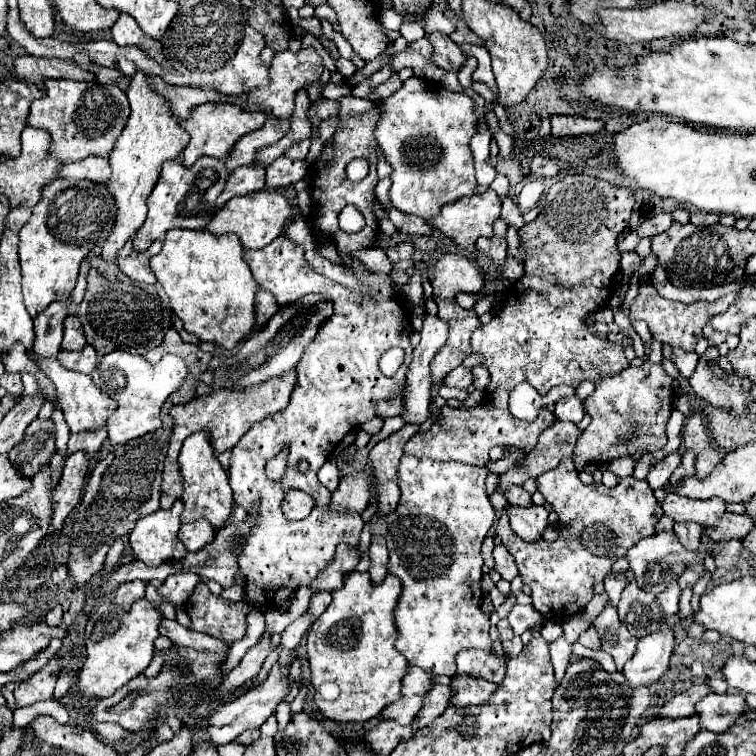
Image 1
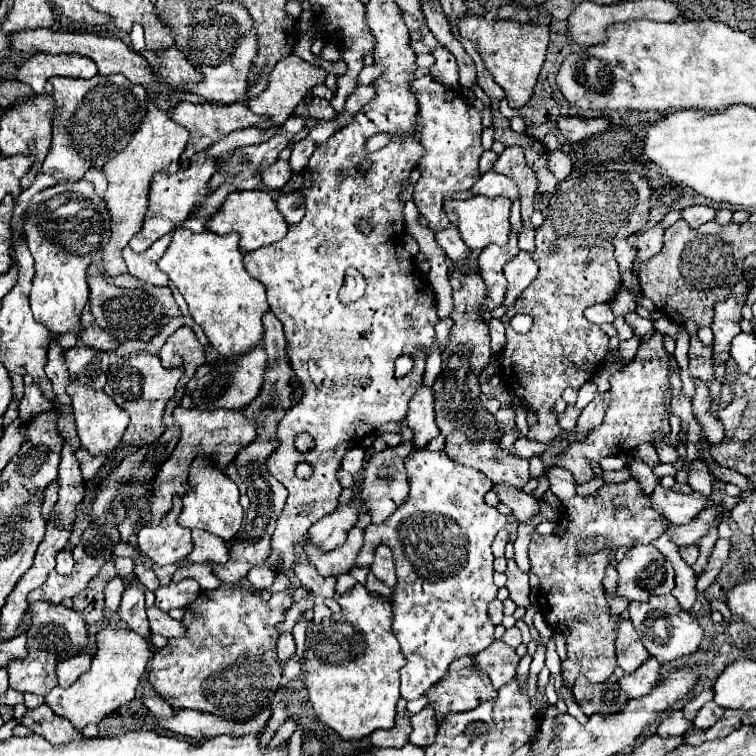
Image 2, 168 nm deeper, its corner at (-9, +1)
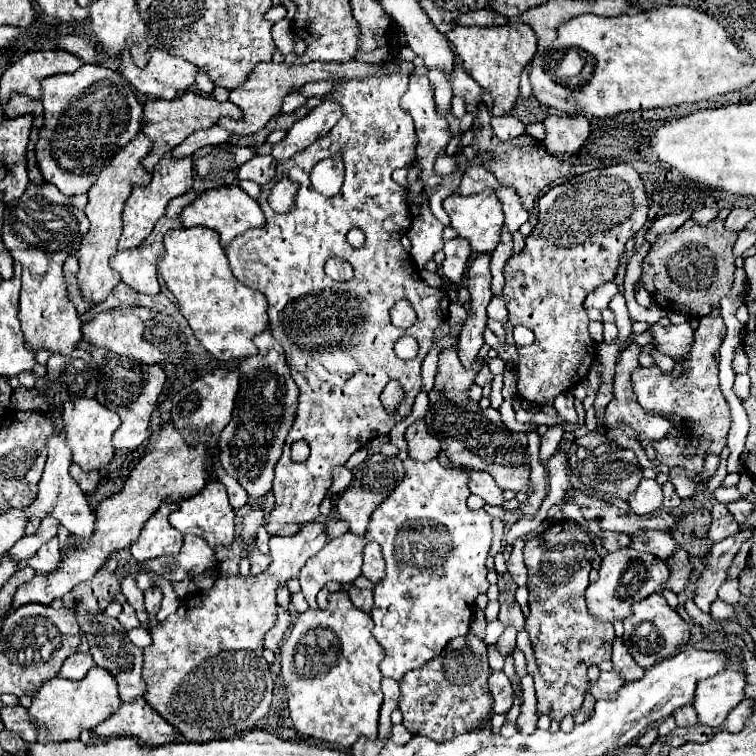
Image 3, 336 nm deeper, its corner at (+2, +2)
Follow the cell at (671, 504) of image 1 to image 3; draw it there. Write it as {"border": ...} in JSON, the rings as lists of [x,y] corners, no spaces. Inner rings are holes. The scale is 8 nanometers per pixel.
{"border":[[[642,478],[636,488],[636,496],[632,496],[632,500],[628,500],[628,504],[630,504],[632,512],[636,512],[636,514],[650,514],[650,512],[658,510],[662,506],[660,484],[656,480]]]}

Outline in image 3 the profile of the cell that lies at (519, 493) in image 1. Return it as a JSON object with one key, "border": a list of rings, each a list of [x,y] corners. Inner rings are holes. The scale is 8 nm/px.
{"border":[[[458,344],[444,348],[438,360],[438,372],[434,388],[430,390],[430,406],[424,416],[428,430],[440,440],[442,452],[458,468],[484,470],[494,476],[502,490],[526,492],[528,490],[528,436],[524,432],[512,432],[500,418],[500,412],[482,412],[478,402],[468,396],[474,376],[482,368],[482,360],[476,358],[472,368],[464,368],[458,358]]]}

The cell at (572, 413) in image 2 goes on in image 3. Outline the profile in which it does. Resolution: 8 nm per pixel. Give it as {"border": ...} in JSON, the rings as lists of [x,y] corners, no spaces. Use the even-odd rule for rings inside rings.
{"border":[[[562,424],[548,428],[548,432],[542,438],[542,446],[540,446],[540,460],[542,462],[548,460],[548,456],[552,456],[552,452],[556,452],[556,448],[558,448],[564,432],[566,432],[566,428]]]}

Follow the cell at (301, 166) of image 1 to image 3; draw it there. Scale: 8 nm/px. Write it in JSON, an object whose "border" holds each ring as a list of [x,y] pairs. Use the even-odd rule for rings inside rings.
{"border":[[[258,154],[238,168],[238,180],[252,180],[260,186],[268,184],[274,176],[276,176],[276,160],[272,156]]]}

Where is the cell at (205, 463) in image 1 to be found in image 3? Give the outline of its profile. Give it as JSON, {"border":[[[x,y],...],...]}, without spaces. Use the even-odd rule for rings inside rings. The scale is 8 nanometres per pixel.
{"border":[[[216,480],[208,482],[208,486],[200,494],[192,496],[188,500],[182,500],[178,504],[178,510],[174,510],[168,518],[176,530],[180,530],[182,534],[194,534],[194,536],[204,538],[210,548],[214,548],[218,544],[226,546],[234,540],[234,512],[228,502],[226,488]]]}

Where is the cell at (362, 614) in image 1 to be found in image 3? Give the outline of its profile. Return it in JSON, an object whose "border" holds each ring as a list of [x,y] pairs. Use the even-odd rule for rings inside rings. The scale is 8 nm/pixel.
{"border":[[[332,592],[328,596],[328,610],[308,610],[294,620],[286,640],[280,646],[282,678],[288,692],[288,708],[294,728],[304,734],[326,742],[336,742],[350,748],[360,734],[368,738],[378,736],[378,712],[382,706],[382,674],[380,662],[384,660],[384,650],[380,642],[372,636],[374,622],[370,614],[356,608],[346,592]]]}

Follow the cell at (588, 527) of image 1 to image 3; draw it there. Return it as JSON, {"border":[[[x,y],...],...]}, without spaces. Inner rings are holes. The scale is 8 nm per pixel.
{"border":[[[554,522],[546,528],[540,536],[528,540],[524,544],[524,564],[528,568],[528,632],[532,638],[532,648],[538,658],[538,674],[534,676],[536,698],[538,698],[538,714],[548,714],[554,720],[564,718],[566,714],[576,714],[584,702],[584,694],[590,688],[588,668],[610,660],[612,656],[612,642],[614,642],[614,626],[596,620],[586,608],[586,588],[588,588],[588,574],[590,564],[594,560],[596,548],[588,532],[584,532],[576,522]]]}

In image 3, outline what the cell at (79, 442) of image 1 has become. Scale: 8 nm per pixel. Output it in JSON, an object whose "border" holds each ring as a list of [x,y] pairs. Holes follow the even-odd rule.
{"border":[[[72,464],[70,472],[72,472],[72,478],[80,484],[80,488],[82,488],[84,492],[92,492],[92,490],[96,488],[98,480],[100,480],[100,472],[98,472],[98,470],[94,470],[94,472],[84,472],[82,468],[78,468],[78,464]]]}

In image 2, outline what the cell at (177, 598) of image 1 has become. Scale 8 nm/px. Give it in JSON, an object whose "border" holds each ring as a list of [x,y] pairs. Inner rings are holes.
{"border":[[[183,579],[179,583],[169,583],[167,587],[159,587],[155,591],[155,605],[161,611],[171,611],[175,607],[187,607],[199,595],[199,585],[191,579]]]}

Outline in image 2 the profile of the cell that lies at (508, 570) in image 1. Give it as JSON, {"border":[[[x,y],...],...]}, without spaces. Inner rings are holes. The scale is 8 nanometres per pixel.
{"border":[[[509,559],[507,563],[507,589],[509,589],[509,597],[515,601],[517,607],[529,607],[529,577],[527,573],[523,573],[517,563],[513,559]]]}

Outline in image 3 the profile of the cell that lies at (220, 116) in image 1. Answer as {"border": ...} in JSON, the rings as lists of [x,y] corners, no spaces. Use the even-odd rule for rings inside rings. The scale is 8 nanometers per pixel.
{"border":[[[184,92],[184,96],[176,98],[176,100],[150,100],[144,104],[144,124],[142,124],[142,132],[146,136],[152,136],[152,140],[156,140],[152,152],[146,156],[144,160],[144,168],[148,168],[148,172],[154,170],[154,166],[172,152],[172,148],[176,148],[176,144],[182,144],[190,134],[194,134],[196,130],[204,130],[204,128],[212,128],[214,124],[218,124],[220,118],[234,118],[240,120],[242,112],[240,108],[236,108],[232,102],[218,102],[212,96],[200,96],[194,92]]]}

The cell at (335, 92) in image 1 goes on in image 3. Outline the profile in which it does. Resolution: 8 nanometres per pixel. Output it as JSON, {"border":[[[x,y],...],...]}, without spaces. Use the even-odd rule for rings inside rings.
{"border":[[[294,92],[294,94],[288,94],[284,98],[284,106],[282,106],[282,112],[294,112],[298,110],[300,106],[304,106],[308,102],[308,96],[302,96],[300,92]]]}

